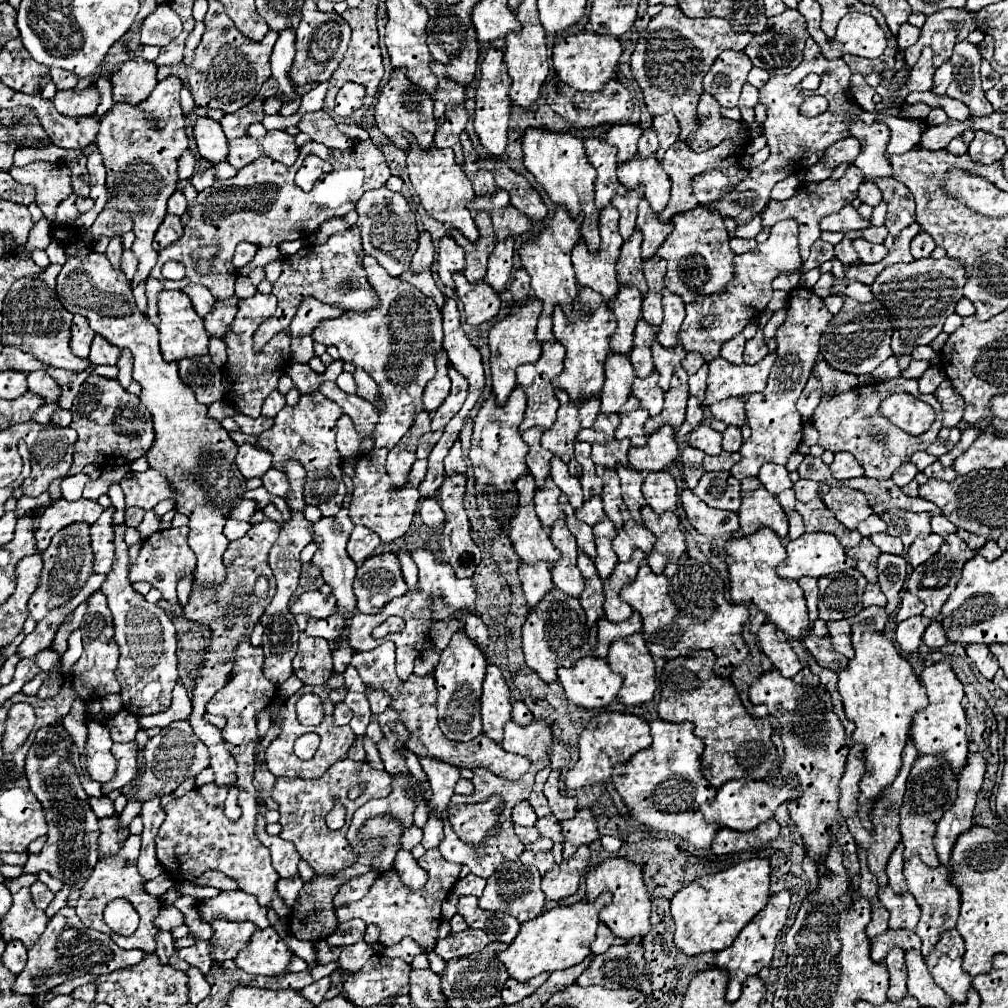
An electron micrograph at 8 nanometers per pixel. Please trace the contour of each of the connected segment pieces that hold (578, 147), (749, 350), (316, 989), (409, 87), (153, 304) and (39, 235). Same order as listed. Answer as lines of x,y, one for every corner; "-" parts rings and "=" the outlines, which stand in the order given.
527,129
523,135
523,163
527,171
537,179
537,183
545,189
551,203
569,211
571,217
581,217
581,233
583,241
591,253
599,251
599,211
595,209
595,169
585,157
583,141
573,137
571,133
551,133
543,129
=
757,331
757,335
753,339
747,341
745,345
745,363
757,363
767,355
767,345
763,341
763,333
=
323,977
323,979
319,979
319,981
311,983
311,985
307,985
307,987
301,989
299,993
301,993
305,999
309,999
313,1005
319,1005
319,1003
323,1001
325,991
329,989
329,983
331,983
331,979
329,979
329,977
=
393,71
389,83
381,89
379,99
375,103
375,123
399,149
403,151
409,149
409,141
405,139
403,131
411,131
411,135
417,139
421,149
429,151
437,129
437,123
433,117
433,99
417,93
417,87
403,75
403,71
=
147,279
147,317
155,323
157,321
157,295
163,291
163,283
159,279
=
41,219
41,221
35,223
35,227
31,229
29,241
27,241
27,245
25,245
25,251
17,251
17,257
27,259
31,249
47,249
47,245
49,245
49,221
47,221
47,219

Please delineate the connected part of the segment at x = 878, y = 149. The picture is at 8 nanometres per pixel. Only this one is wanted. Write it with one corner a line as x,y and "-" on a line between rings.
857,115
849,117
851,137
859,139
861,153
855,159
855,165
861,169
865,181
875,181
879,177
893,177
893,167
889,163
887,143
889,143
889,127
885,123
863,123

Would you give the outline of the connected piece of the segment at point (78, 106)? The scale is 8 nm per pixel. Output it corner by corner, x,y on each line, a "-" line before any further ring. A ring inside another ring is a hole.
95,85
83,89
81,93
59,91
55,97
55,105
63,115
93,115
99,105
99,93
-
59,101
61,101
61,107
59,107

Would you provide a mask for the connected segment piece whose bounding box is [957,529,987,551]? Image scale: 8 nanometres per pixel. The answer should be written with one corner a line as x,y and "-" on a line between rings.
959,529
959,531
957,531
957,535
959,535
959,537
961,537
961,539
963,539
963,541
973,549
973,551
981,549
981,547
983,547
983,543
987,541
985,537
981,537
981,535
977,537
977,535
973,535
973,533
967,533
965,529

